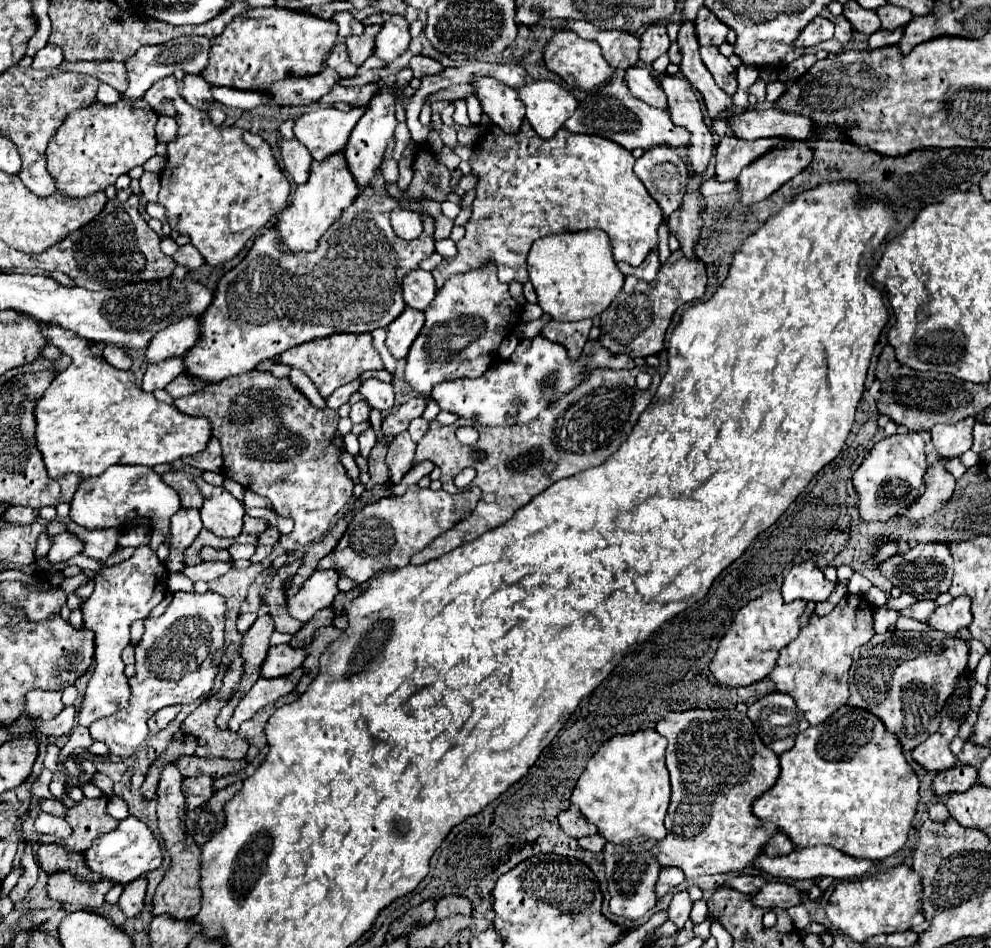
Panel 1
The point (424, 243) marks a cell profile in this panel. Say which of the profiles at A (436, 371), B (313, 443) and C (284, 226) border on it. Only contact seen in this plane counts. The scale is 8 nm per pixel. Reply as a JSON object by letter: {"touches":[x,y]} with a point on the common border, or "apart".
{"A":"apart","B":{"touches":[230,378]},"C":{"touches":[324,232]}}

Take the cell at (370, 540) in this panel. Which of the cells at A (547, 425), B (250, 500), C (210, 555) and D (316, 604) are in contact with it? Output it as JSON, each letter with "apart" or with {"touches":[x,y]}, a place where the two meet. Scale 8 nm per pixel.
{"A":{"touches":[436,538]},"B":"apart","C":"apart","D":{"touches":[330,568]}}

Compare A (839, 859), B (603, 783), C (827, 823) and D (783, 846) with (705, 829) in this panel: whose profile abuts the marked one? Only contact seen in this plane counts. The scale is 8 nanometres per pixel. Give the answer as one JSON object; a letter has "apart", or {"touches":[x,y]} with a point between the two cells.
{"A":{"touches":[758,858]},"B":{"touches":[669,782]},"C":{"touches":[764,794]},"D":{"touches":[769,839]}}

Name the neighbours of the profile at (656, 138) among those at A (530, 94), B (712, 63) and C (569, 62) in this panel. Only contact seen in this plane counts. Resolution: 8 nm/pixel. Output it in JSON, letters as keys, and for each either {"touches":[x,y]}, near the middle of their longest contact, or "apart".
{"A":{"touches":[573,113]},"B":"apart","C":{"touches":[605,83]}}

